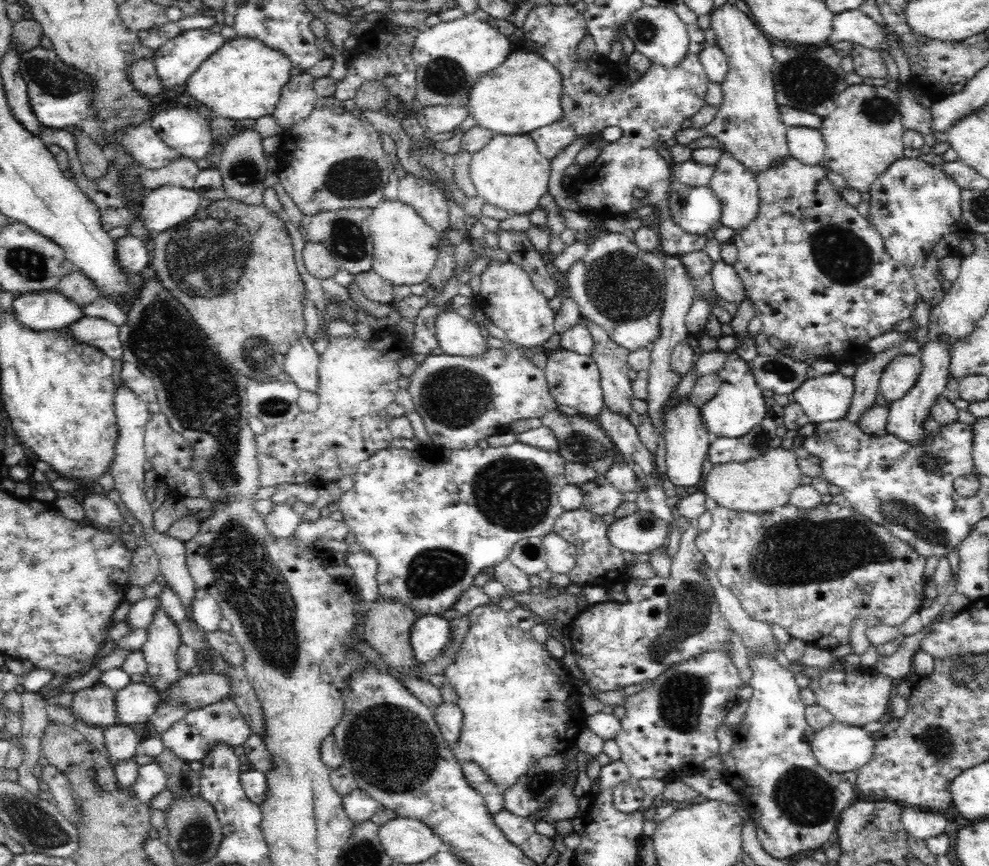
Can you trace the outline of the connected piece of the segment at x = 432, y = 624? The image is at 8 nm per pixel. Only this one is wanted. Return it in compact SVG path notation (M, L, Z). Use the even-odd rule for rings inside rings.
M423 615L410 627L411 652L420 663L434 660L449 643L449 620L439 615Z

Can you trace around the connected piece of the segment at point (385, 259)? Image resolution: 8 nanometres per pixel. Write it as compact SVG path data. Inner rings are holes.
M383 200L371 210L368 220L373 238L371 269L392 285L425 284L437 259L438 233L426 224L414 207L399 200Z

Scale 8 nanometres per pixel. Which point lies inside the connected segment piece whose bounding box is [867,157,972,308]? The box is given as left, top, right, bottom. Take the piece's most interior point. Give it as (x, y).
(916, 208)

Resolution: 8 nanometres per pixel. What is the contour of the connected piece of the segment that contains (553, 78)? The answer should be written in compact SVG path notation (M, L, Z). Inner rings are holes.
M512 51L498 68L478 78L465 107L478 126L494 134L529 134L561 121L562 86L562 74L544 57L534 52Z

